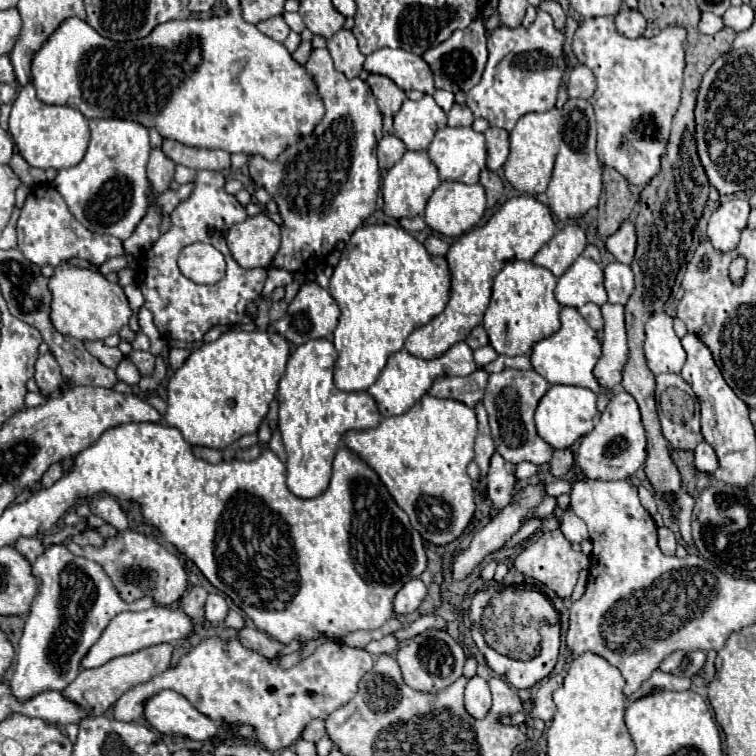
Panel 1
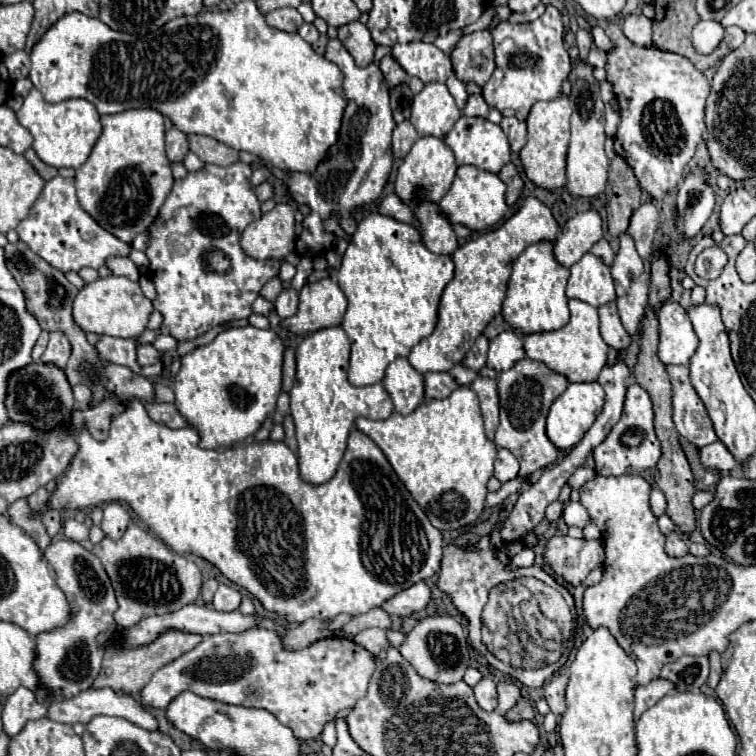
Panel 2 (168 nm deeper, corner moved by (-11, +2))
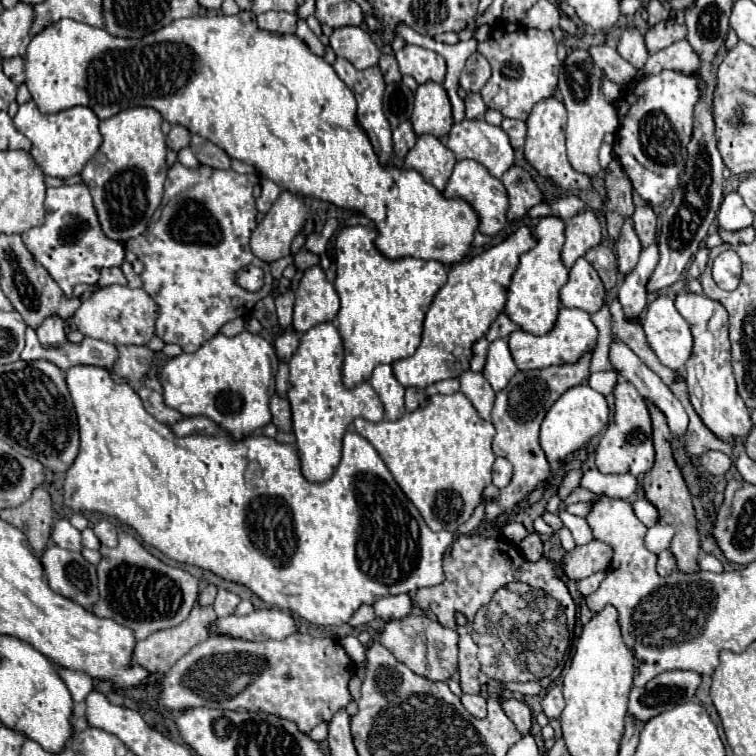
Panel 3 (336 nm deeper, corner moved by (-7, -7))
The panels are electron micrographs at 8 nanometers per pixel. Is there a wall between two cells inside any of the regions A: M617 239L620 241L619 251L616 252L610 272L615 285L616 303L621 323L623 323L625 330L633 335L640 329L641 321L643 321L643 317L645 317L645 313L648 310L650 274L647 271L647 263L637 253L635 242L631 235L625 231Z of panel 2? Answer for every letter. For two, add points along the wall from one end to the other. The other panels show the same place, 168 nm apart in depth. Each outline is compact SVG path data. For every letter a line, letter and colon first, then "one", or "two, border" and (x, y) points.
A: two, border (646, 270), (630, 282), (623, 295), (617, 297)

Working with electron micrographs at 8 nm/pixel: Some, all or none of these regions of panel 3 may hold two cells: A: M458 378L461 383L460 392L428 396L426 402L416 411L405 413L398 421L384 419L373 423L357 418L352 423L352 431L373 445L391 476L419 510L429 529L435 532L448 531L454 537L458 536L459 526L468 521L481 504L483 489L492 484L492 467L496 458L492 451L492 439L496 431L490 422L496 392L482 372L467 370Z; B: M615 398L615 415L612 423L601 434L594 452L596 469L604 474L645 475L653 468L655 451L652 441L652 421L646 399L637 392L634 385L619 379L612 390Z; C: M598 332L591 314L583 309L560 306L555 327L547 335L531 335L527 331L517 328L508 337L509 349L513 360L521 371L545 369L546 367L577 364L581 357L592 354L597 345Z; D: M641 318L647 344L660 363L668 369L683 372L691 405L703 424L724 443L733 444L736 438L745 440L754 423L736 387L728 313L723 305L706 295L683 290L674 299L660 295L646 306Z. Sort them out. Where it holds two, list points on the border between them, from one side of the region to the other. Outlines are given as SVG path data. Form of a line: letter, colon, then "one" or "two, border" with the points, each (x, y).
A: two, border (460, 392), (472, 404), (476, 412), (489, 422)
B: one
C: one
D: two, border (674, 299), (674, 307), (688, 324), (693, 340), (692, 349), (684, 363), (683, 371)

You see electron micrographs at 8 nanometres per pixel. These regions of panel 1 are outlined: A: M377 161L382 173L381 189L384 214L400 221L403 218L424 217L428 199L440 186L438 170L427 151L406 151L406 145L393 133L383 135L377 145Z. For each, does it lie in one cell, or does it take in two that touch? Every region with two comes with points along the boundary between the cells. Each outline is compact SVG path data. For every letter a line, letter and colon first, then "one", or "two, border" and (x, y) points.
A: two, border (407, 151), (395, 162), (382, 174)

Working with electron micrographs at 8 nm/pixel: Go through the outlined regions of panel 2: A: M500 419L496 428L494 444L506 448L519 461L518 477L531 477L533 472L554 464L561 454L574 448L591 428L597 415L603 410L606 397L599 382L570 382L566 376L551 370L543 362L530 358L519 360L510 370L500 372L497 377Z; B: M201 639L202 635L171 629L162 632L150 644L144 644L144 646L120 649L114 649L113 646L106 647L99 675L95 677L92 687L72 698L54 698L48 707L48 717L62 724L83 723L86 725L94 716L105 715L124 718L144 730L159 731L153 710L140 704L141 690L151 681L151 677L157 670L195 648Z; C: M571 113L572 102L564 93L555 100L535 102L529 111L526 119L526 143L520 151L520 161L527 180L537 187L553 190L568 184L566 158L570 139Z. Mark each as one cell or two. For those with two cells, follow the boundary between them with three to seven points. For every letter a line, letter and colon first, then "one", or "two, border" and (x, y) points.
A: two, border (570, 383), (549, 406), (545, 418), (546, 436), (561, 453)
B: two, border (91, 687), (110, 687), (114, 691), (129, 693), (138, 698)
C: one

